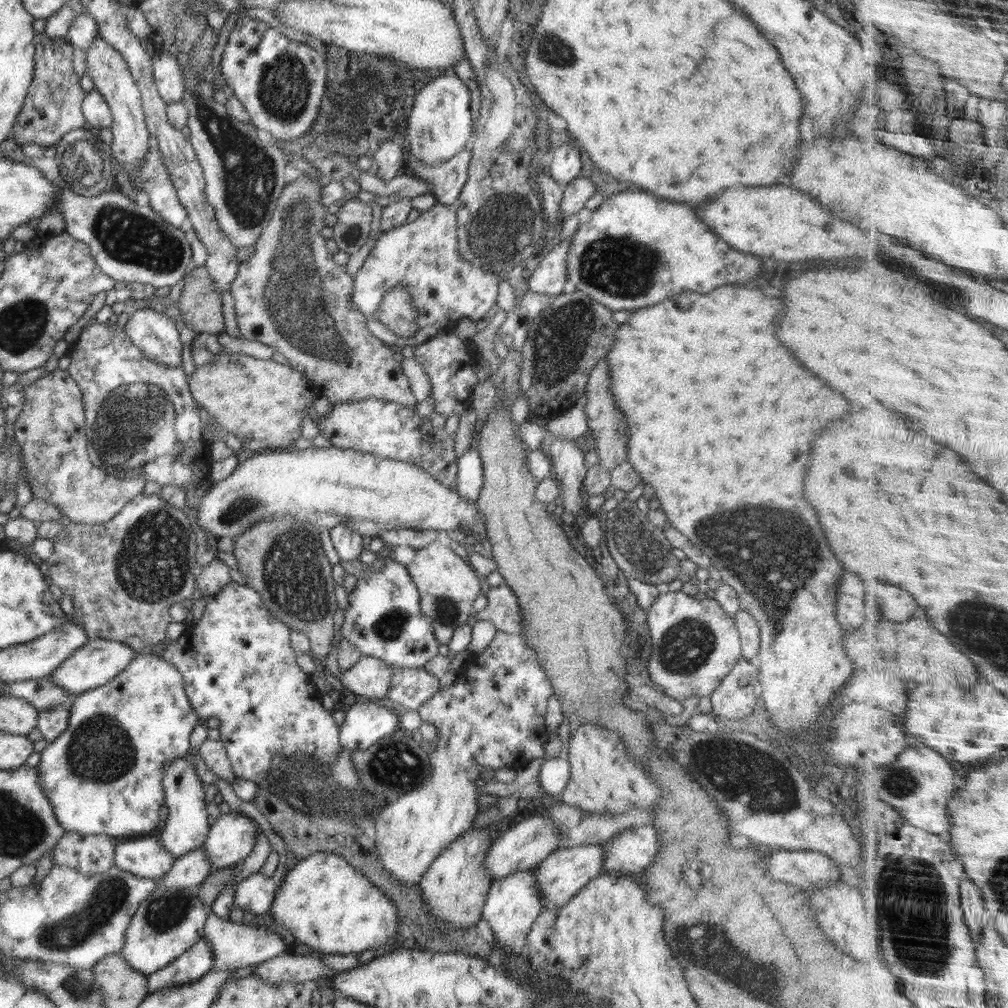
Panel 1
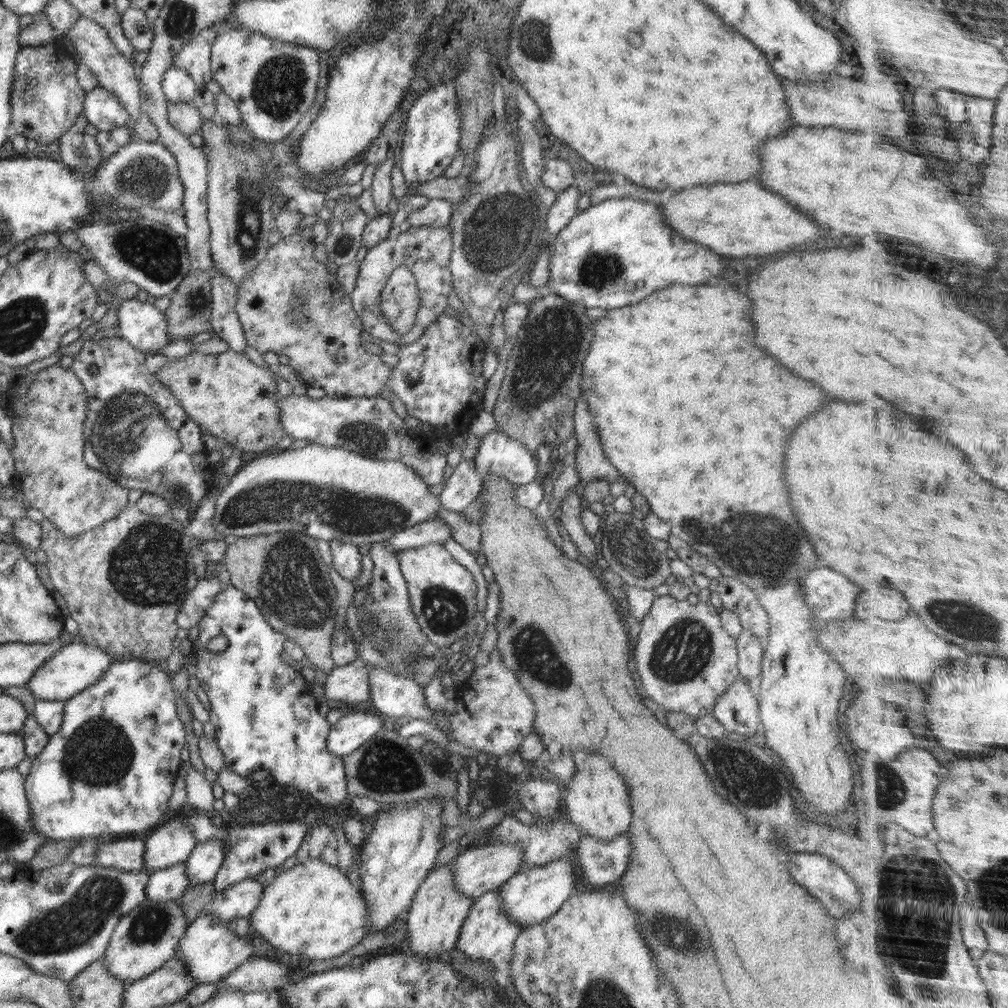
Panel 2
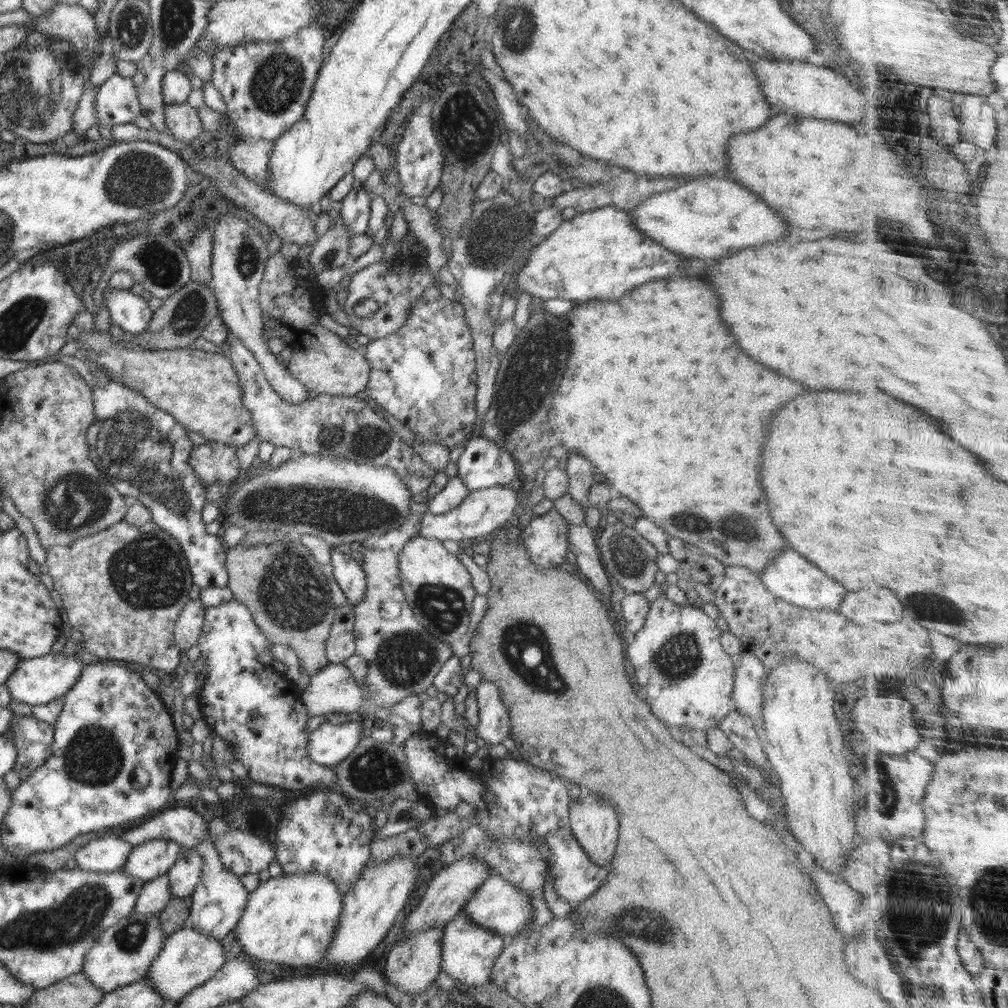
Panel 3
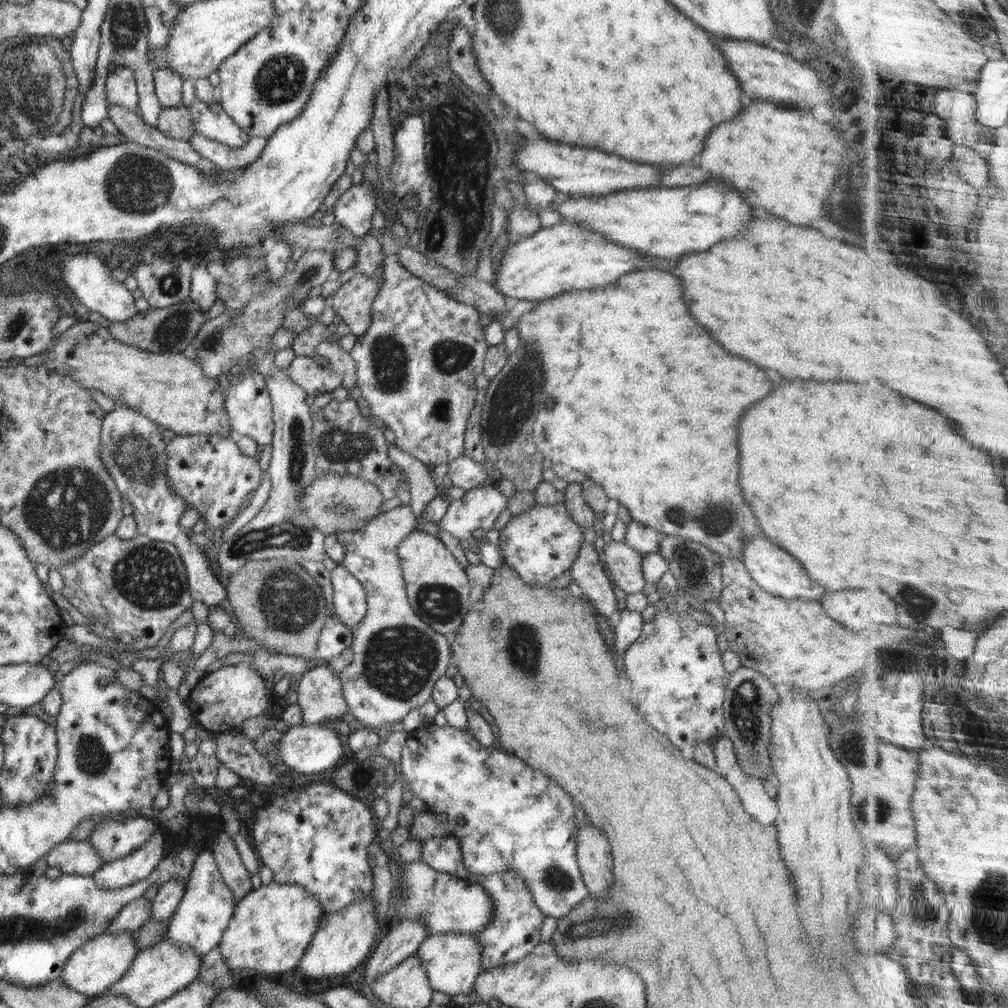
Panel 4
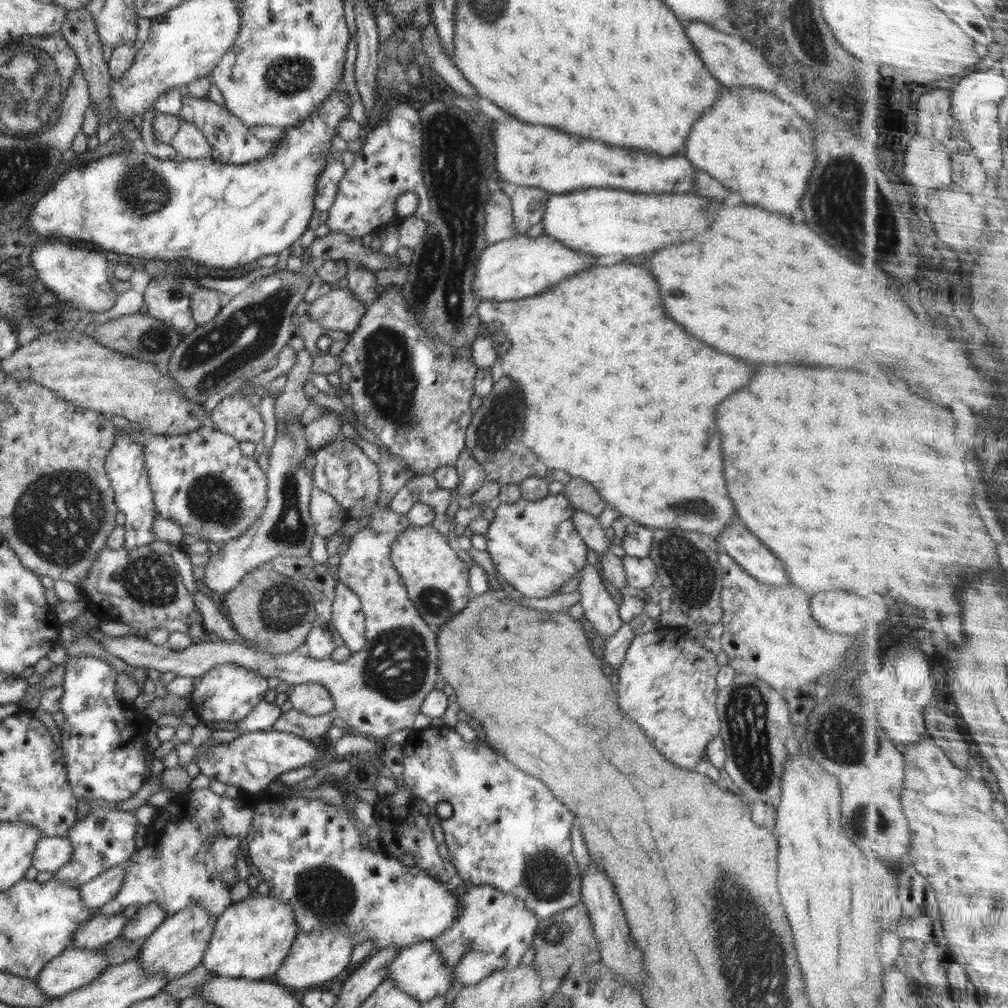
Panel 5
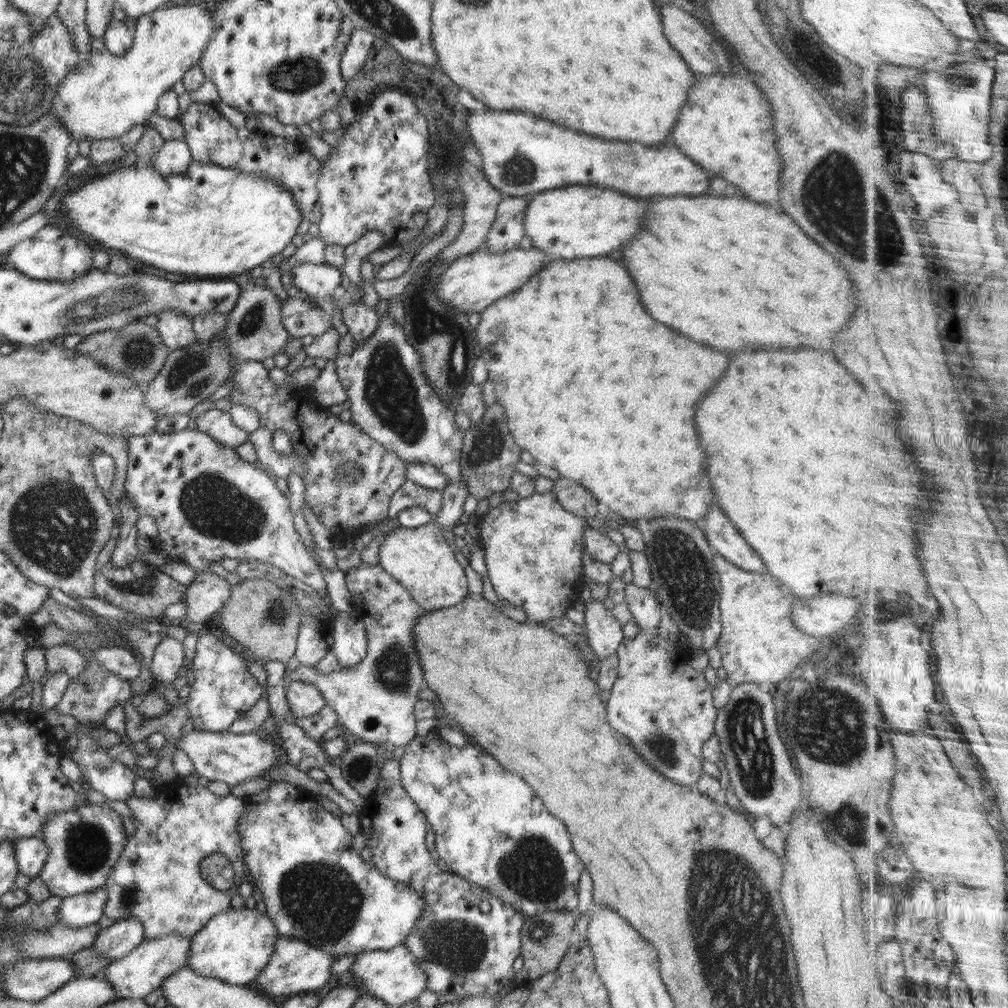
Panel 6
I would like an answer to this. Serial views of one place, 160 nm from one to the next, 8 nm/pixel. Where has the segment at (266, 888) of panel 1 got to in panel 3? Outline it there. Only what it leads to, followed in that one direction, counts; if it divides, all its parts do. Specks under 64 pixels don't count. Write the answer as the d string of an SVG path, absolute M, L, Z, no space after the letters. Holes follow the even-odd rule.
M210 839L197 842L193 846L193 851L204 859L204 865L202 865L200 883L197 884L191 895L192 906L189 911L188 925L204 936L221 941L236 929L250 893L246 891L244 884L240 883L240 878L222 868L218 854L216 854L215 844Z

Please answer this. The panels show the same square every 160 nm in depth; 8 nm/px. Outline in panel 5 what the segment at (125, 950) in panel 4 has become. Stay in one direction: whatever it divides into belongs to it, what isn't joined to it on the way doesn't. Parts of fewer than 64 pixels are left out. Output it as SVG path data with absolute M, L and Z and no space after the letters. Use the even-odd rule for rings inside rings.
M70 947L44 965L35 983L46 997L59 998L92 982L106 968L103 950Z

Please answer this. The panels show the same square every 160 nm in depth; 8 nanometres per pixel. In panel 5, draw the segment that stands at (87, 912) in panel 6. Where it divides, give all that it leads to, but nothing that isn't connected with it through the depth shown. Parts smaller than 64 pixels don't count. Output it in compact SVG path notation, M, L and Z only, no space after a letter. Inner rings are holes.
M128 862L106 870L80 887L80 899L88 911L102 909L102 905L110 903L120 892L124 876L128 872Z

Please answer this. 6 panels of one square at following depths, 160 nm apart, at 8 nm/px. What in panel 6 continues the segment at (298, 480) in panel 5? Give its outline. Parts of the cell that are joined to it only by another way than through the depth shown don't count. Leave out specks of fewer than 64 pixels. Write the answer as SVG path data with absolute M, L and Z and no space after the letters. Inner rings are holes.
M212 571L196 573L193 581L187 586L183 594L186 600L186 619L185 622L207 623L212 616L228 602L232 586L222 577Z

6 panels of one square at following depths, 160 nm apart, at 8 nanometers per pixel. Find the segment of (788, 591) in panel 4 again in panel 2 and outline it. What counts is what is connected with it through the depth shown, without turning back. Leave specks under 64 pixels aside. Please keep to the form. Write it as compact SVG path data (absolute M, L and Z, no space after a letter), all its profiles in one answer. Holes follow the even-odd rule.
M814 568L802 580L801 598L816 620L854 617L860 588L830 568Z

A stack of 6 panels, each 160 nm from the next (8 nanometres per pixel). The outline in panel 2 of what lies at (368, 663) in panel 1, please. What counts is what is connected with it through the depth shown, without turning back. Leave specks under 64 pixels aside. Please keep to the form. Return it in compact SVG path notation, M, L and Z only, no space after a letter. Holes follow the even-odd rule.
M360 656L351 664L342 667L336 666L329 673L325 683L322 684L324 687L324 700L318 700L318 703L320 704L326 700L342 700L342 702L348 702L348 704L367 702L370 696L368 676L368 670L370 669L368 669L368 666L370 664L364 663Z

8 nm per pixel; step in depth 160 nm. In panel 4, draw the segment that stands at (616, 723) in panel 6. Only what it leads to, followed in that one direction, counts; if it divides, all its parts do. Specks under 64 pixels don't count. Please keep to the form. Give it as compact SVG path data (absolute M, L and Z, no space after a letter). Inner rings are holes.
M660 607L654 619L644 623L640 636L623 652L624 668L630 680L630 702L636 706L644 720L681 750L684 756L693 758L699 742L713 741L724 735L722 703L731 673L724 669L721 654L716 645L716 632L712 625L698 623L686 612L678 615Z

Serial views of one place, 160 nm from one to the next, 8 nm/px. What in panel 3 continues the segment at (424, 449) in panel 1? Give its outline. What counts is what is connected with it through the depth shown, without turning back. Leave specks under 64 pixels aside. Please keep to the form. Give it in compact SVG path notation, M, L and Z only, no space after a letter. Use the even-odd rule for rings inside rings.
M227 330L226 341L232 344L228 350L229 359L240 383L242 404L252 415L252 425L260 442L266 441L276 447L299 450L302 454L336 457L348 459L352 463L391 468L407 484L411 496L424 492L430 486L436 469L424 462L412 446L404 443L392 431L385 418L365 401L356 397L318 395L313 400L307 399L302 403L286 403L266 381L260 363L241 340Z

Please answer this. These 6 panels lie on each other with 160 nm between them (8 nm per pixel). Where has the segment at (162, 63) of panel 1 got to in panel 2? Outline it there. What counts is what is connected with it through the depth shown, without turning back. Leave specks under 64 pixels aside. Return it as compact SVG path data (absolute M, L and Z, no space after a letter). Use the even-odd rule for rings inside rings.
M171 66L164 74L162 88L172 103L190 103L198 93L192 77L184 70Z

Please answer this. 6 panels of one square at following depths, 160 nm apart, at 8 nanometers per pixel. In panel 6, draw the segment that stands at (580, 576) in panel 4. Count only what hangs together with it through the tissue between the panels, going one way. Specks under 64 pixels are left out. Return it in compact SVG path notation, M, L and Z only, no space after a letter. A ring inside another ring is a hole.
M603 601L585 602L585 624L582 629L588 637L588 644L598 657L598 660L606 660L617 652L617 648L624 640L622 624L612 611L606 609Z

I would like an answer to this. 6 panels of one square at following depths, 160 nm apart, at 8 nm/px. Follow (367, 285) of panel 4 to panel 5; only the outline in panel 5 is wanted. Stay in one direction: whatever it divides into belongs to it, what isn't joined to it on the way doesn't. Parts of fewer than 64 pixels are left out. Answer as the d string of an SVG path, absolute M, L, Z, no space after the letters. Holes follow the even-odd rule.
M347 288L331 290L309 304L304 317L315 320L322 328L351 333L358 328L366 307Z

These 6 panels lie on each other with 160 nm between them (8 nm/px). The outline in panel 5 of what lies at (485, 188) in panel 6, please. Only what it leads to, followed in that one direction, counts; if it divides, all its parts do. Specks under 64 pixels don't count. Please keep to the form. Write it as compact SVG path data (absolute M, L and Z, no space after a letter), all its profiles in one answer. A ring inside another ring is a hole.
M496 190L487 196L484 220L484 236L488 244L518 236L512 225L511 199L502 190Z

